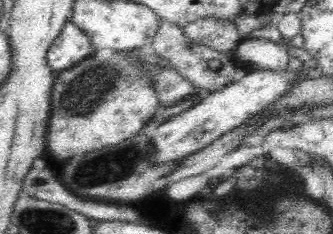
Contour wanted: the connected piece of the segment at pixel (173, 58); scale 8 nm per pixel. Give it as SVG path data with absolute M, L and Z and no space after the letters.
M160 20L151 46L154 54L158 55L160 59L164 59L168 66L174 67L183 77L191 80L196 89L213 93L240 80L245 75L242 68L239 67L236 70L234 60L203 44L193 44L184 34L183 28L174 23Z

